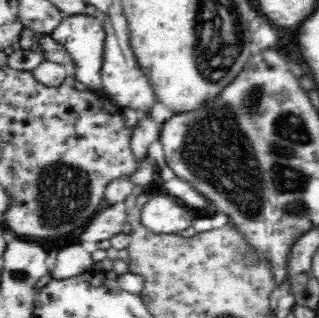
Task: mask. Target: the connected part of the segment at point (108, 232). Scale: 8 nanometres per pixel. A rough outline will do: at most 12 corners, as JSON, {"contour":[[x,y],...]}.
{"contour":[[106,205],[86,223],[81,241],[97,243],[123,231],[125,206]]}

